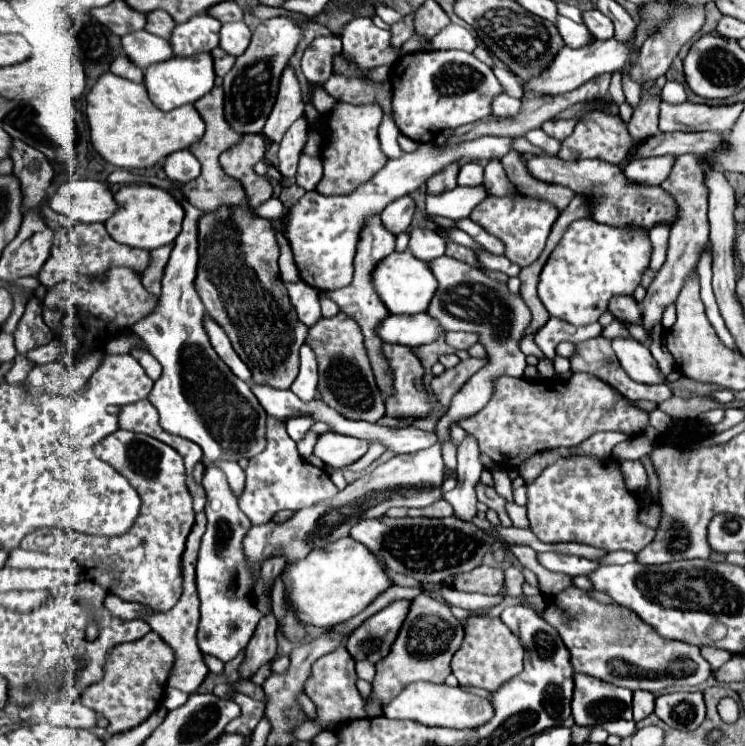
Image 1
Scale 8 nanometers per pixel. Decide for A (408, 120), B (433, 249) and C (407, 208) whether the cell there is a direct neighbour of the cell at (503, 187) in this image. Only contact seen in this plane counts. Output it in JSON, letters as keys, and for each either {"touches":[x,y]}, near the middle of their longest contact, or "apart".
{"A":"apart","B":"apart","C":"apart"}

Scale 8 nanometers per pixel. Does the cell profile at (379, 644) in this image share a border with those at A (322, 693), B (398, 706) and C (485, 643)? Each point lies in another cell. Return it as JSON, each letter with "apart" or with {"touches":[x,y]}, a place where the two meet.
{"A":{"touches":[349,653]},"B":"apart","C":"apart"}

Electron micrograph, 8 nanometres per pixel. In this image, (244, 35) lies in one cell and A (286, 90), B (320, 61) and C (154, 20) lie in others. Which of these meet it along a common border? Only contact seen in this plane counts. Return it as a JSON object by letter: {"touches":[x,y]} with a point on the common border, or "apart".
{"A":"apart","B":"apart","C":"apart"}

